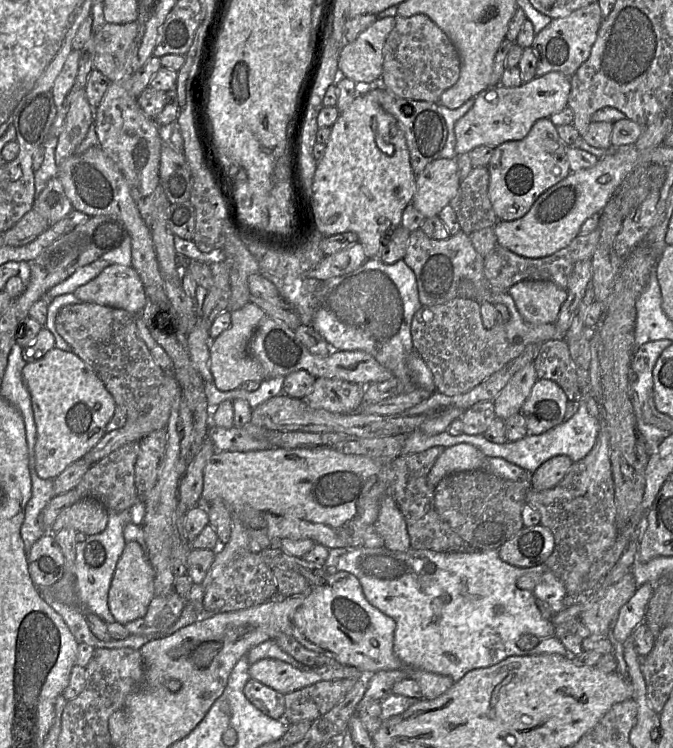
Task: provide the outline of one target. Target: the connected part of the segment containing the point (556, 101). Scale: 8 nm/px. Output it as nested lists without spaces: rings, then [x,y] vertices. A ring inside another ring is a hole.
[[[560,72],[536,76],[518,87],[488,87],[476,96],[474,105],[455,124],[457,155],[479,146],[496,148],[504,142],[524,139],[537,120],[550,118],[568,106],[570,90],[570,78]]]

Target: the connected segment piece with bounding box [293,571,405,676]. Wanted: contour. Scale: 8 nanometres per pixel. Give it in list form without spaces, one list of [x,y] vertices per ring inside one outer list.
[[[332,571],[320,585],[311,586],[302,595],[304,601],[293,615],[293,624],[310,642],[323,648],[324,655],[342,665],[356,668],[364,676],[379,671],[405,669],[393,652],[395,622],[368,603],[355,576]]]

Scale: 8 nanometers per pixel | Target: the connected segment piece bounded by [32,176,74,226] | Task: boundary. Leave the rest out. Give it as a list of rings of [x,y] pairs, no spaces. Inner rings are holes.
[[[57,176],[52,178],[36,197],[32,209],[43,216],[51,226],[67,216],[74,208]]]

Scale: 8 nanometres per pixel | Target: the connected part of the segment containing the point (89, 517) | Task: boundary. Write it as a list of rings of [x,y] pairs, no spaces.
[[[82,497],[67,508],[51,528],[53,533],[69,527],[87,536],[99,534],[108,523],[107,509],[95,498]]]

